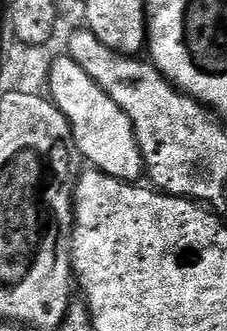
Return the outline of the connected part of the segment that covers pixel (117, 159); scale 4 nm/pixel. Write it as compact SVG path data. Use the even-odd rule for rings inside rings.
M55 58L50 64L49 98L64 113L74 134L77 154L87 159L91 168L100 170L113 179L138 181L143 178L142 154L130 118L108 97L104 88L88 75L75 59Z

